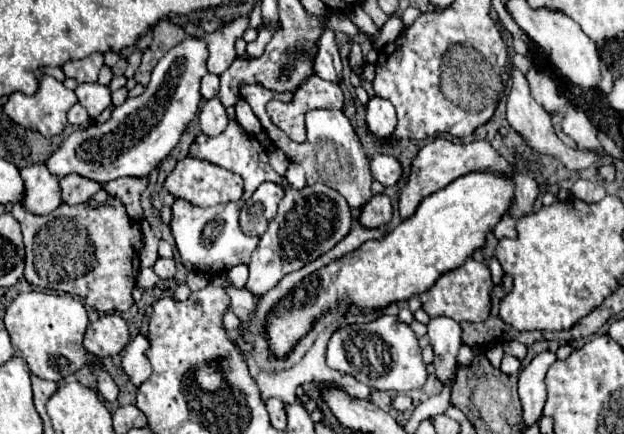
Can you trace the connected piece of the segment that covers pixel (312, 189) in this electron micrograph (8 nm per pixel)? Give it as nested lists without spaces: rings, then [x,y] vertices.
[[[325,184],[305,186],[301,190],[285,188],[285,198],[279,202],[277,218],[269,222],[269,230],[261,236],[259,246],[251,256],[249,280],[245,288],[255,298],[261,298],[285,274],[295,272],[305,264],[313,262],[315,258],[319,258],[321,254],[329,252],[343,236],[347,236],[351,226],[353,220],[349,204],[337,190]]]

